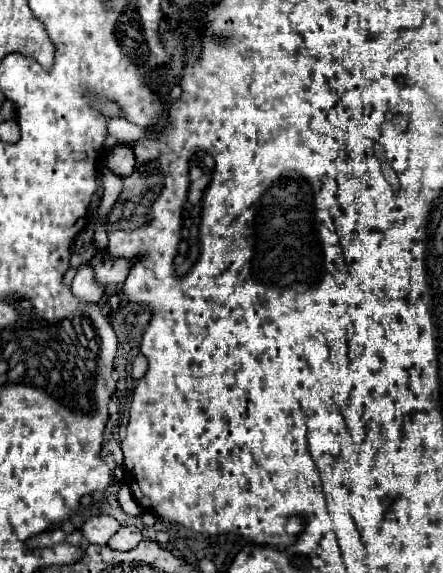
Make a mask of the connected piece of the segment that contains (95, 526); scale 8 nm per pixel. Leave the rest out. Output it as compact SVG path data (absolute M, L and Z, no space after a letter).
M93 516L83 524L83 536L93 544L105 546L119 528L121 524L111 516Z

